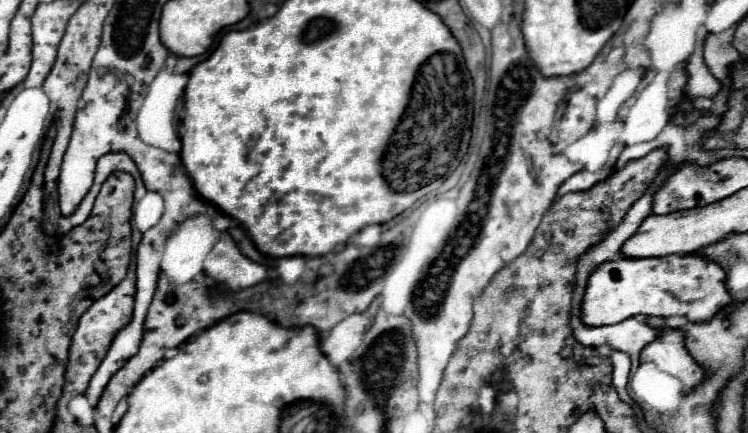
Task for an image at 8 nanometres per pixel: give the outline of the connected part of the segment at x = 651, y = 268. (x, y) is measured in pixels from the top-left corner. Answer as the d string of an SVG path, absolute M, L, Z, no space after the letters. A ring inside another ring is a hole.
M671 254L663 258L621 258L601 264L587 282L581 320L589 326L623 322L629 316L683 316L689 322L709 322L729 306L725 270L713 260L695 254Z

